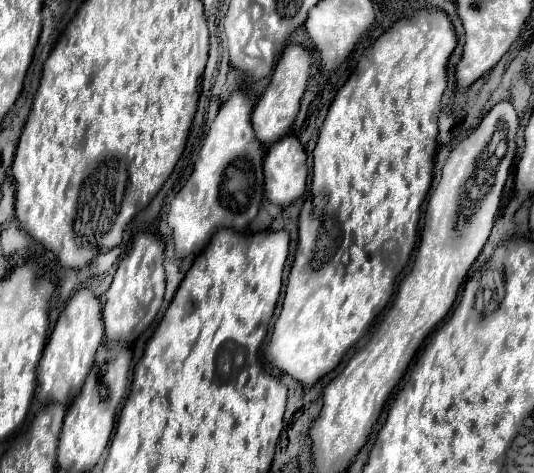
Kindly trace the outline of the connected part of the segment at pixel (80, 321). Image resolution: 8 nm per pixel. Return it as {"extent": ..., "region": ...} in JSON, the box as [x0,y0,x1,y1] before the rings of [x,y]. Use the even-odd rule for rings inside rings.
{"extent":[37,287,103,405],"region":[[[81,287],[73,293],[65,309],[61,311],[55,329],[47,341],[47,347],[43,351],[43,357],[39,361],[37,369],[37,383],[39,393],[45,399],[65,403],[69,405],[73,397],[79,393],[91,365],[97,347],[103,341],[103,321],[101,321],[101,301],[93,295],[89,287]]]}

